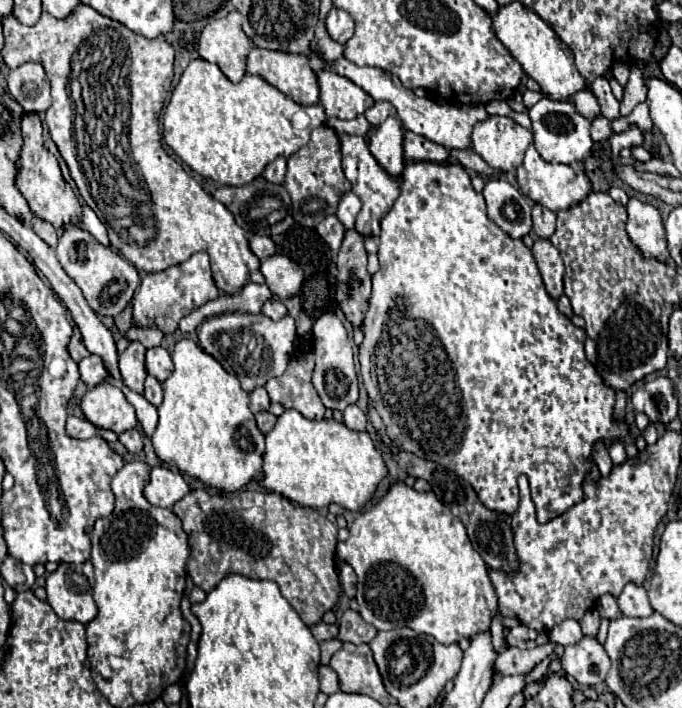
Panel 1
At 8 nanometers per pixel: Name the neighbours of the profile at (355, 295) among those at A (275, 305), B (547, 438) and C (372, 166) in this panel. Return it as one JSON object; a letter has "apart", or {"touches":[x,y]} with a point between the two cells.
{"A":"apart","B":{"touches":[368,301]},"C":{"touches":[359,232]}}

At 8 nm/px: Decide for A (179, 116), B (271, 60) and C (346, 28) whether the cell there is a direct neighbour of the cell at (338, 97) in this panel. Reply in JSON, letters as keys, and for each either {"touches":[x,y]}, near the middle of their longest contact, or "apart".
{"A":{"touches":[323,110]},"B":{"touches":[317,87]},"C":"apart"}

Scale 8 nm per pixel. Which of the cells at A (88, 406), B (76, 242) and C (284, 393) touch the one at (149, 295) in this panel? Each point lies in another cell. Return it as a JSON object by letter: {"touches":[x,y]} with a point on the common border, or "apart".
{"A":"apart","B":{"touches":[136,289]},"C":"apart"}

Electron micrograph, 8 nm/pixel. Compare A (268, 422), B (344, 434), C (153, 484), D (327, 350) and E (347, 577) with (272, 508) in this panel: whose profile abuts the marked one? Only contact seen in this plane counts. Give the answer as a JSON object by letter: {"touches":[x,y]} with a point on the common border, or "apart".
{"A":"apart","B":{"touches":[295,502]},"C":{"touches":[180,499]},"D":"apart","E":{"touches":[338,578]}}

